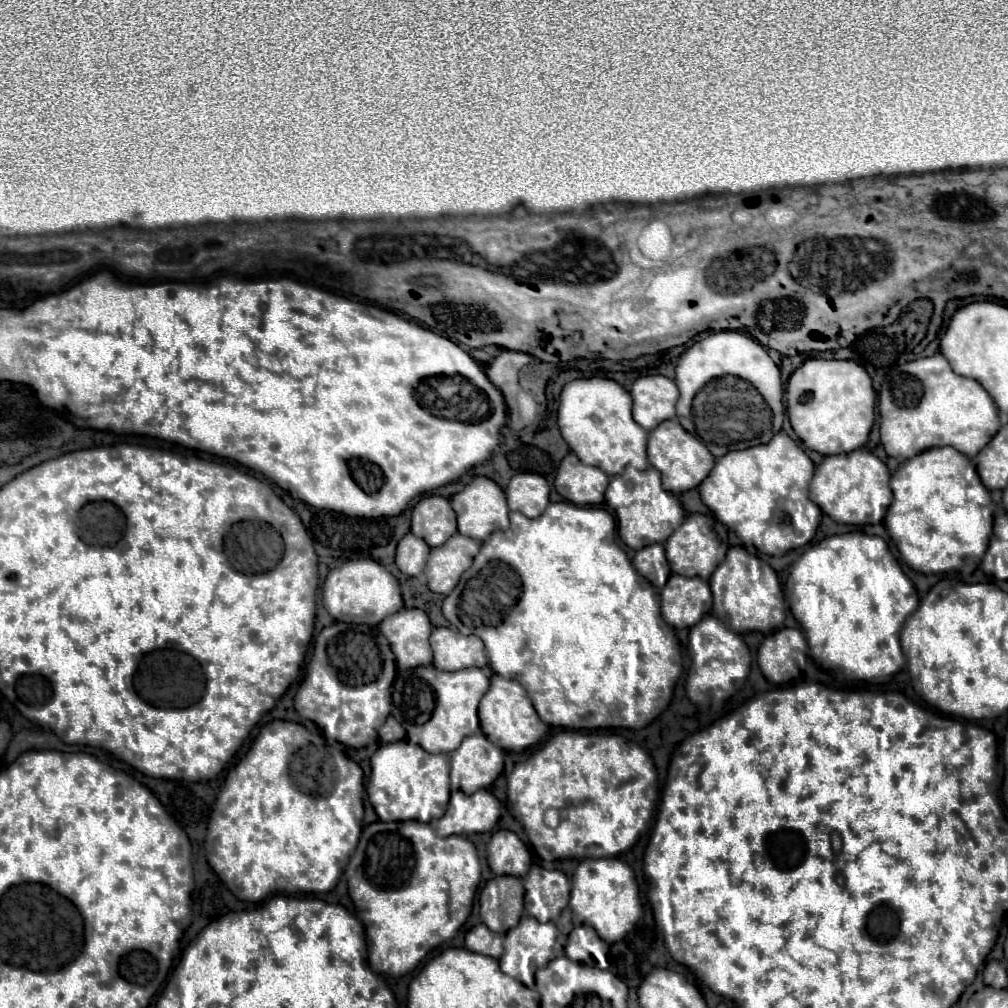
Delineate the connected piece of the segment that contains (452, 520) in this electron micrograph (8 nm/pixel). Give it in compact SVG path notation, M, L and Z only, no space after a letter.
M424 496L412 510L412 534L426 540L432 548L442 546L456 534L456 514L450 500L442 496Z

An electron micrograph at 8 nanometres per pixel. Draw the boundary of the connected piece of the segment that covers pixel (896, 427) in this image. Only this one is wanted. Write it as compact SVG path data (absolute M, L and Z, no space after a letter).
M934 354L928 358L912 360L908 364L896 366L880 390L880 440L884 450L892 458L914 458L918 452L934 446L952 446L958 448L966 456L976 456L1000 430L1002 420L998 416L998 408L984 386L972 378L964 378L952 372L948 360L942 354Z

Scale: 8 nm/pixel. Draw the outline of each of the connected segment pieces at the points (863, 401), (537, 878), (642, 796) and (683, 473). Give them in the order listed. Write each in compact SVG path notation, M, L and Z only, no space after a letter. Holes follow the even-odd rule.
M806 360L786 384L788 418L798 438L814 452L844 454L866 444L874 424L876 394L866 370L852 360Z
M532 866L522 878L525 888L525 914L534 916L538 922L558 920L560 912L568 906L571 882L558 870L546 870Z
M562 730L526 762L514 768L507 778L507 803L513 816L522 822L530 844L542 860L606 858L630 850L647 830L658 798L656 784L654 762L638 744L619 735ZM548 808L560 812L558 828L544 826L544 812Z
M666 420L648 438L648 462L662 474L662 486L672 494L682 494L686 490L698 488L710 474L714 466L714 456L708 448L688 434L676 420Z

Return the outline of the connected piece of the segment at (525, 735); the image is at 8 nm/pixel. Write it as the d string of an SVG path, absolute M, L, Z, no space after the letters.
M498 674L492 676L490 690L480 700L478 716L480 716L482 732L488 736L488 740L510 752L522 752L538 744L548 734L549 729L554 727L540 720L540 716L534 710L532 700L526 696L526 690L516 680L506 680Z

